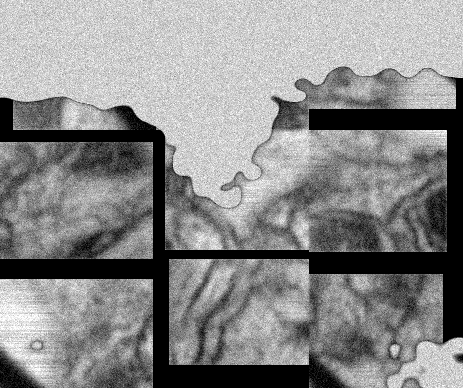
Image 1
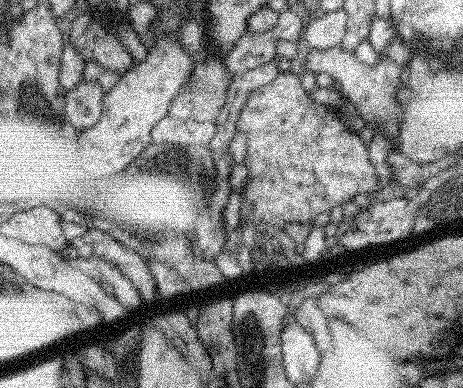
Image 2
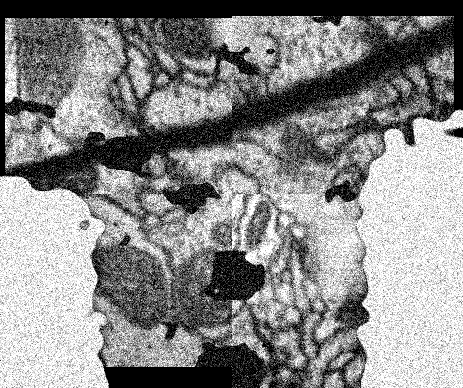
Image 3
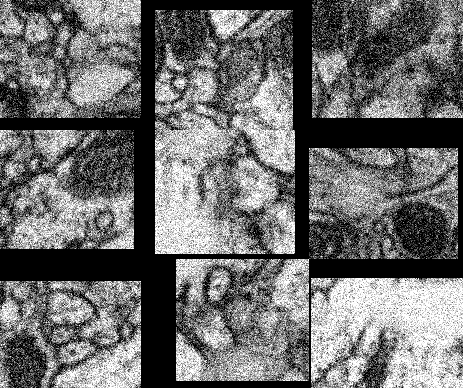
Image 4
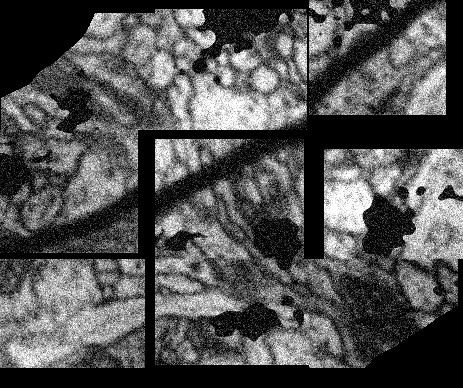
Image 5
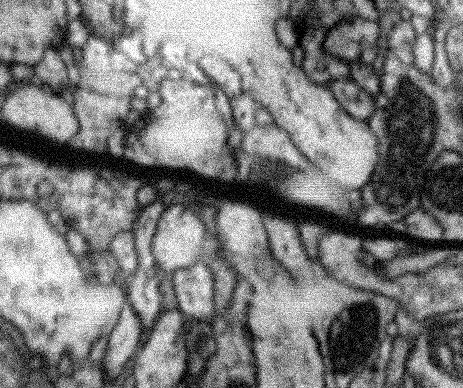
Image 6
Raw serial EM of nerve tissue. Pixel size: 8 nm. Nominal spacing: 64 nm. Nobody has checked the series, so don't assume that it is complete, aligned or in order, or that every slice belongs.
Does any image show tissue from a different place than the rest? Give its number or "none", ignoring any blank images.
3

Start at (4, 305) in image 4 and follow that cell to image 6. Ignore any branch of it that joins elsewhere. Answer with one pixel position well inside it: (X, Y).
(423, 51)

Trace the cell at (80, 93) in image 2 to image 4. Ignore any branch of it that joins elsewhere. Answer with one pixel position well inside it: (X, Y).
(73, 352)

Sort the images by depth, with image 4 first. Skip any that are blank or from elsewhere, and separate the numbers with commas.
4, 6, 1, 2, 5

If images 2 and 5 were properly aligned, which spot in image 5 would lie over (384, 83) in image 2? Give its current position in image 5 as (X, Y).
(271, 39)

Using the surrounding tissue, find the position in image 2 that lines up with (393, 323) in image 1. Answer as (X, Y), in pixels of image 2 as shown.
(166, 17)

